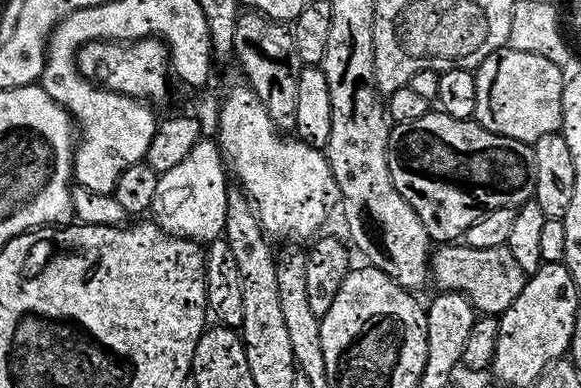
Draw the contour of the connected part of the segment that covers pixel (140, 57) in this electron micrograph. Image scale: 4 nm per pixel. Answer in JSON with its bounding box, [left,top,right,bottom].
[76,37,170,104]

